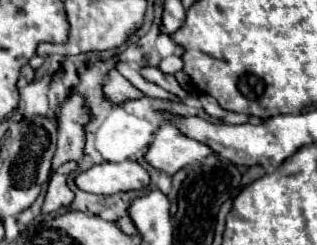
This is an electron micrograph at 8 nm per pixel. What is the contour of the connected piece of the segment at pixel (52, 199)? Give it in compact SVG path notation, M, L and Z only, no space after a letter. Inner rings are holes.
M66 162L50 176L46 200L44 200L44 206L42 206L42 214L50 214L50 212L56 212L56 210L72 204L74 192L68 188L66 180L68 180L68 174L72 170L76 170L76 166L78 166L76 162Z

